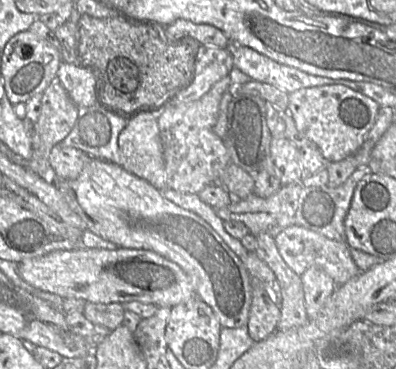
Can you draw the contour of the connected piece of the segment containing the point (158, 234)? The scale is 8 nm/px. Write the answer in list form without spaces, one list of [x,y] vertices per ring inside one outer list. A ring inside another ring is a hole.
[[[91,158],[75,179],[55,183],[71,209],[84,223],[84,229],[118,247],[152,250],[179,265],[188,275],[195,295],[208,304],[221,327],[246,327],[252,303],[251,276],[239,256],[200,216],[166,199],[147,181],[124,170],[120,165]]]

